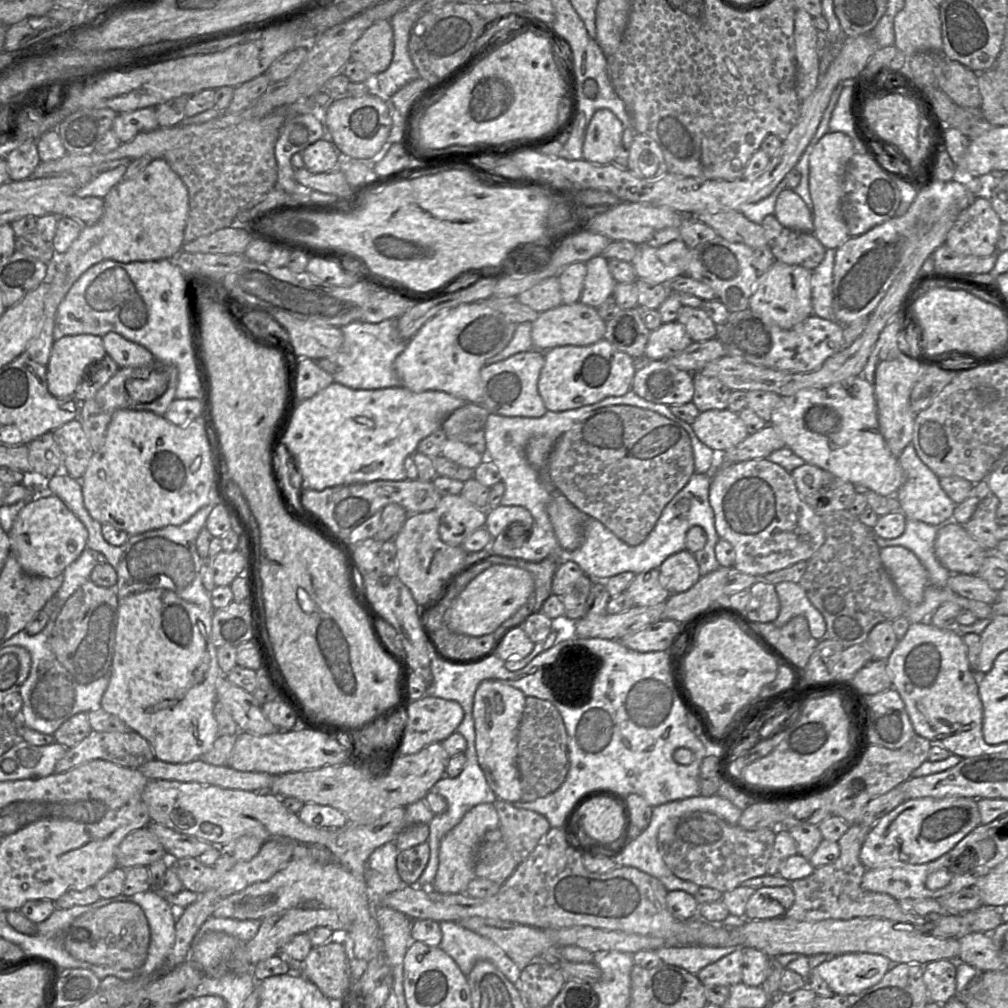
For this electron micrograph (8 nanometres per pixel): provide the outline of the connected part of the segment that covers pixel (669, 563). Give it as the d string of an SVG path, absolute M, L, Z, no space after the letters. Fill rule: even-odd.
M683 550L668 557L659 567L660 583L670 594L689 590L701 578L694 554Z

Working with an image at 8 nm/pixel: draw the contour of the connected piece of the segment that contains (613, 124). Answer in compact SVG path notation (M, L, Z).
M597 110L586 130L583 159L600 165L613 163L624 129L621 121L610 110Z

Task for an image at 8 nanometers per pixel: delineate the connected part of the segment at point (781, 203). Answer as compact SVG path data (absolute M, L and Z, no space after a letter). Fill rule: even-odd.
M786 188L779 194L774 215L787 228L810 233L813 231L812 213L793 189Z

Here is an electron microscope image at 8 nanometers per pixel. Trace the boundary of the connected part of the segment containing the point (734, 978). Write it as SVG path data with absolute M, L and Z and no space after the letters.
M743 949L722 957L718 961L702 968L697 977L707 986L727 986L742 982Z

